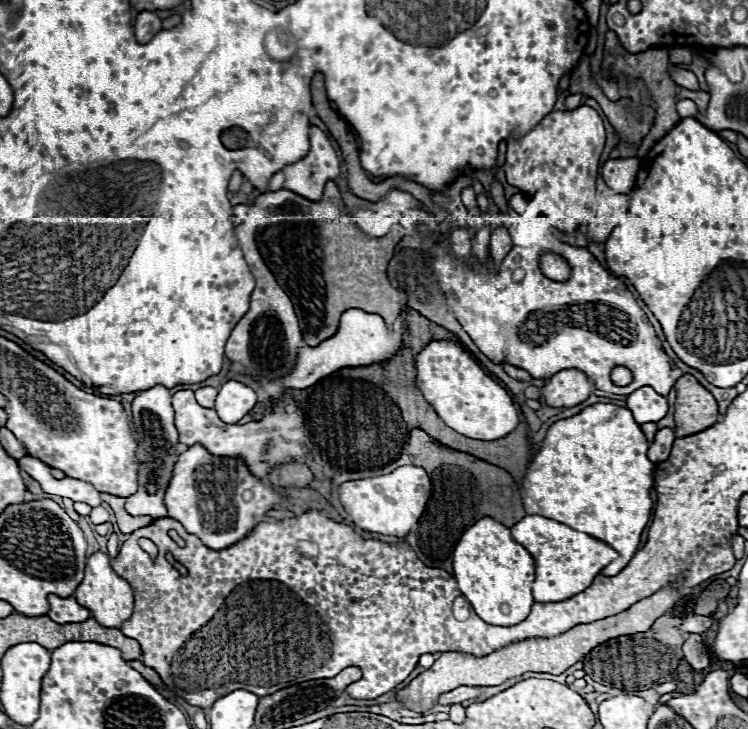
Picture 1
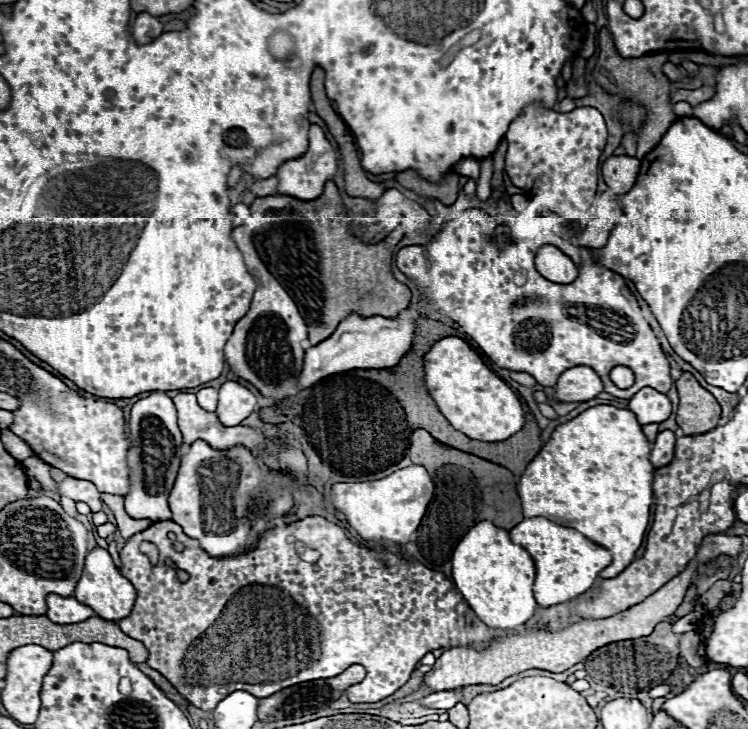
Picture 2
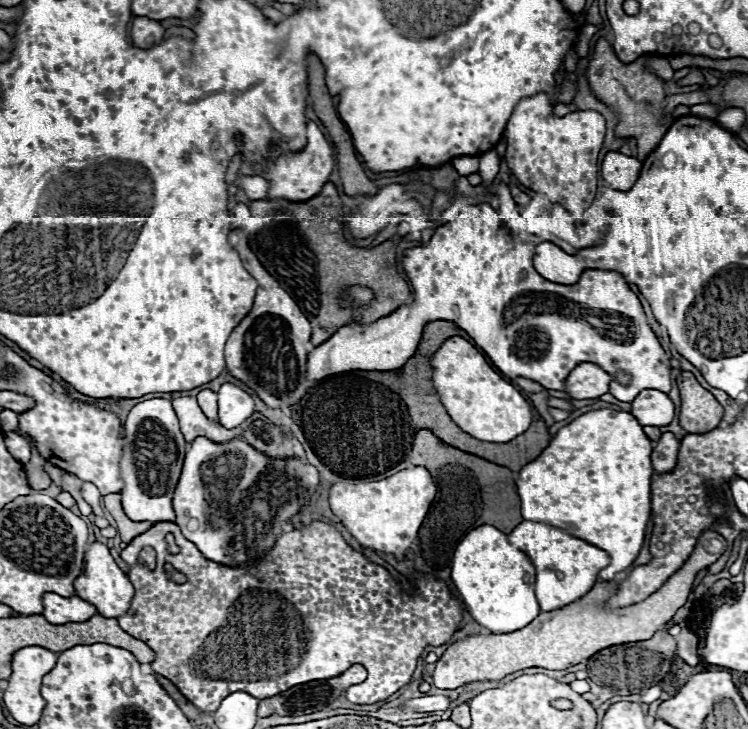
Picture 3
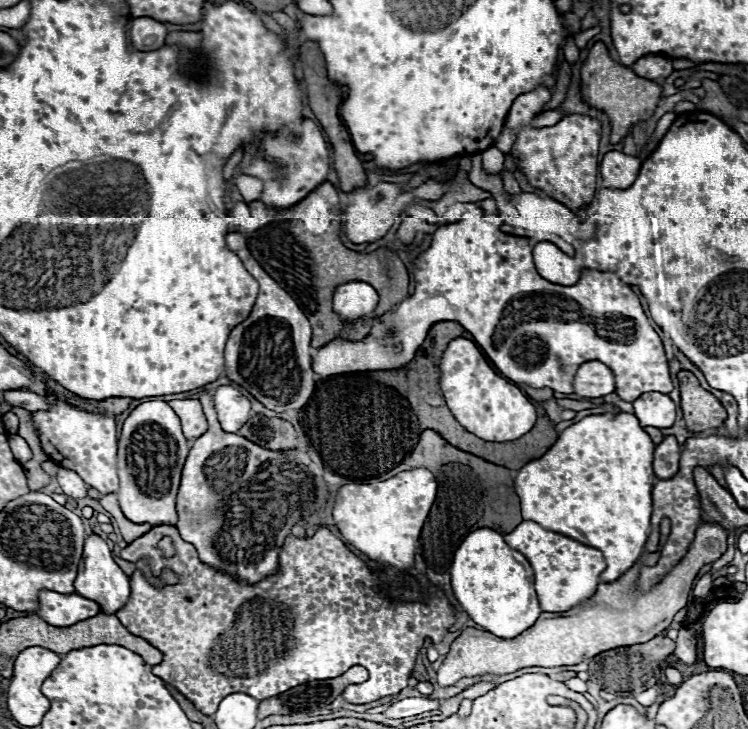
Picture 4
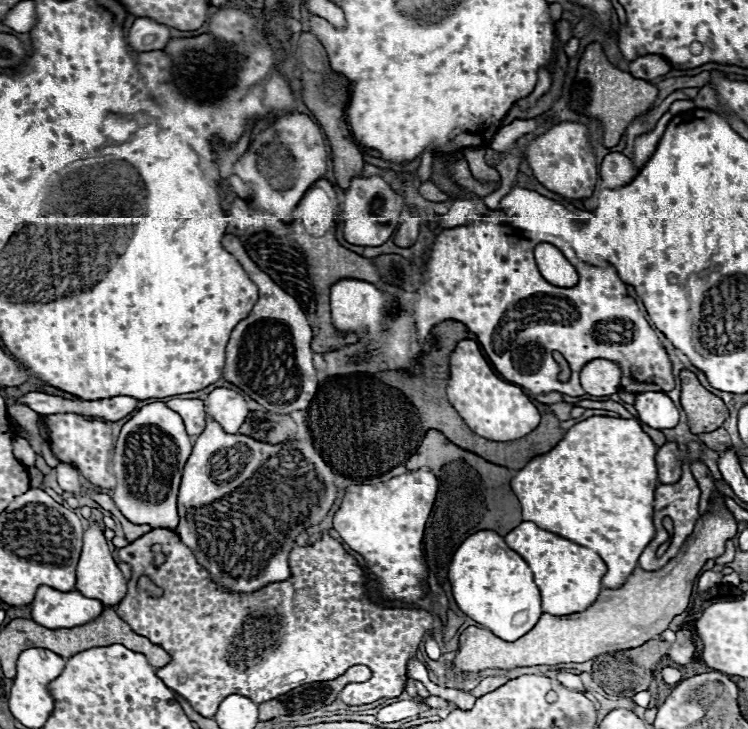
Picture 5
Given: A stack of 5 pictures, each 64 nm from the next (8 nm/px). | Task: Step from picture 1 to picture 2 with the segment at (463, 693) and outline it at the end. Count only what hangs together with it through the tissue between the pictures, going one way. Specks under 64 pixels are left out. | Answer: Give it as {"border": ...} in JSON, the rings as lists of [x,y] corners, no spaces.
{"border":[[[434,692],[430,696],[420,698],[418,704],[422,708],[442,708],[442,710],[450,710],[460,700],[462,700],[462,694],[460,692]]]}

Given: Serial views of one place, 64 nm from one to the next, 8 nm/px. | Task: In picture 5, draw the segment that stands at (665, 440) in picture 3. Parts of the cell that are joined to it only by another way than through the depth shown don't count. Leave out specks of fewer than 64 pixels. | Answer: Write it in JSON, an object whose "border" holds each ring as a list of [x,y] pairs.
{"border":[[[666,442],[656,454],[658,466],[658,482],[674,484],[682,476],[682,460],[678,458],[678,446],[674,442]]]}

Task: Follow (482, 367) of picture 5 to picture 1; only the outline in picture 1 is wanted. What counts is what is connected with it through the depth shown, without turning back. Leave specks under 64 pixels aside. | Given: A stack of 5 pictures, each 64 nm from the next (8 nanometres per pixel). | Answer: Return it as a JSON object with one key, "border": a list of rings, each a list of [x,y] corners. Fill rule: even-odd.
{"border":[[[458,340],[430,342],[418,354],[416,368],[418,388],[450,428],[466,434],[468,438],[482,440],[504,438],[510,430],[516,430],[520,418],[510,392],[496,378],[492,378]],[[490,426],[494,426],[494,430],[490,430]],[[482,430],[486,430],[486,434],[482,434]]]}

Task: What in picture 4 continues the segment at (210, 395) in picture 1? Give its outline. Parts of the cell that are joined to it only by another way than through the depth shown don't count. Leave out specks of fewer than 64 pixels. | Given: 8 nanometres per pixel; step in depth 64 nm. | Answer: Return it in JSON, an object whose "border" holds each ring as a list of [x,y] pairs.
{"border":[[[202,394],[200,402],[208,418],[208,430],[206,434],[194,440],[194,446],[190,448],[190,454],[182,470],[182,482],[176,498],[178,508],[176,528],[182,540],[190,542],[196,548],[204,564],[244,584],[256,584],[268,576],[278,574],[278,562],[270,560],[276,560],[278,550],[284,546],[284,538],[290,534],[288,526],[296,524],[302,518],[302,512],[312,504],[318,504],[320,512],[330,500],[330,490],[324,480],[324,468],[314,466],[314,462],[304,450],[286,450],[286,452],[266,450],[264,446],[258,446],[248,438],[242,438],[238,434],[226,434],[220,428],[217,414],[214,412],[212,396]]]}

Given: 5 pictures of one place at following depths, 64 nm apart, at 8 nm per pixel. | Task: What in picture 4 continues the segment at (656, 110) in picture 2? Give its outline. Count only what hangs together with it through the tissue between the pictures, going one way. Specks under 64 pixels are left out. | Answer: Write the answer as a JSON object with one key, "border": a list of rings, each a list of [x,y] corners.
{"border":[[[596,42],[590,48],[588,58],[580,68],[580,78],[582,78],[582,88],[580,88],[582,100],[588,106],[608,114],[608,120],[610,120],[610,126],[612,126],[610,144],[618,144],[628,134],[632,124],[644,120],[644,116],[652,116],[652,112],[654,112],[654,108],[660,100],[660,94],[662,94],[662,90],[656,82],[640,78],[630,68],[618,66],[614,60],[610,60],[608,50],[602,42]]]}

